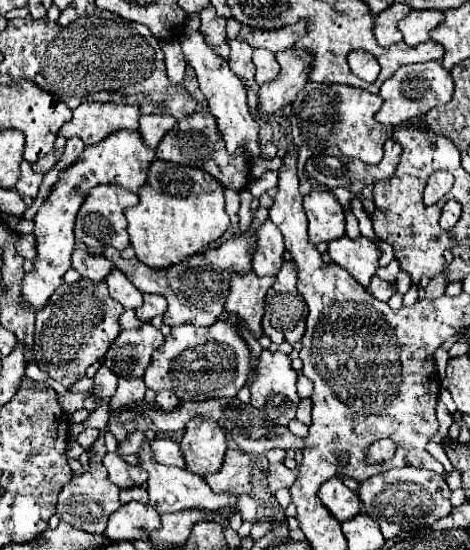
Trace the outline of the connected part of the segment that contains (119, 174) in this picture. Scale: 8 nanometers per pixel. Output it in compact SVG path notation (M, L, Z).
M118 130L96 146L86 146L82 156L78 156L78 160L70 164L66 172L62 172L58 184L54 184L54 188L50 190L50 194L34 216L34 236L38 254L34 260L34 272L26 274L22 284L22 296L34 306L34 310L46 304L54 290L64 282L64 272L70 270L70 256L74 250L74 220L88 192L98 184L116 184L130 192L138 192L138 188L148 176L148 166L152 160L154 150L150 150L142 142L138 130Z

